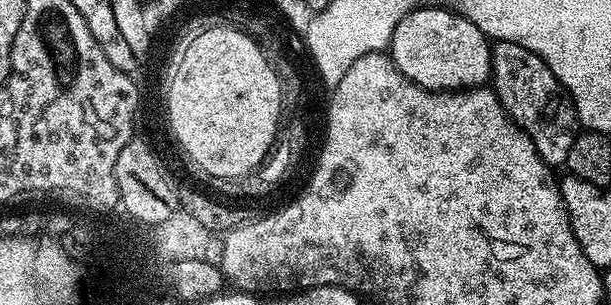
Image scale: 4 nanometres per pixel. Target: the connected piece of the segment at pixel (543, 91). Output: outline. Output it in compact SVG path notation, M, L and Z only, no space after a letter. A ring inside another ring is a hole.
M499 39L490 48L490 79L502 108L517 127L528 133L532 145L536 145L536 153L540 153L550 168L561 168L575 137L580 134L580 124L569 93L562 88L552 69L548 69L539 55L524 49L524 45Z

